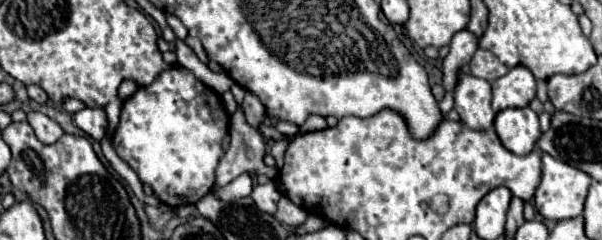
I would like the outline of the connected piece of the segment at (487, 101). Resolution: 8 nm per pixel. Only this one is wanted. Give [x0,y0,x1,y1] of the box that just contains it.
[453,73,495,129]

